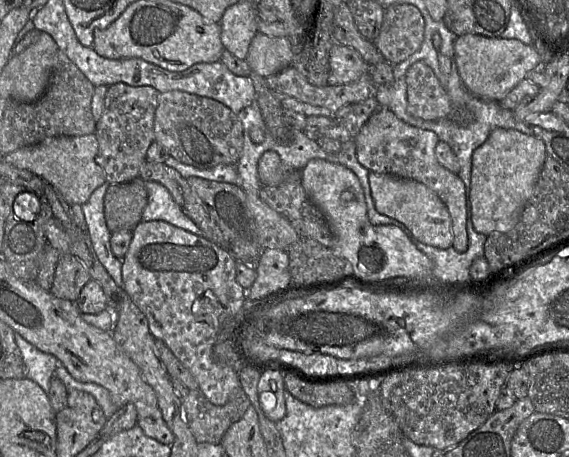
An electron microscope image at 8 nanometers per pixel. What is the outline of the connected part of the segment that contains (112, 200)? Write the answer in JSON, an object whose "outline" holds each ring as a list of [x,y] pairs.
{"outline":[[[138,177],[130,182],[110,184],[104,197],[104,215],[111,233],[131,230],[142,221],[148,193]]]}

